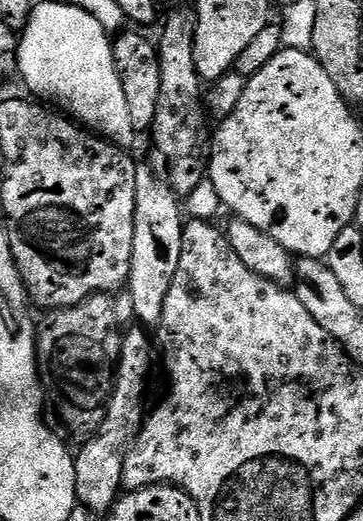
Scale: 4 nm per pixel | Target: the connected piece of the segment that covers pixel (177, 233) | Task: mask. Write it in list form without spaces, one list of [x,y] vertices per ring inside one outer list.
[[[145,165],[138,166],[135,173],[135,245],[131,245],[131,273],[127,292],[129,291],[129,303],[137,314],[136,322],[146,328],[156,328],[160,324],[165,298],[171,289],[171,281],[175,281],[175,269],[179,269],[179,257],[183,253],[183,218],[181,219],[181,207],[177,203],[180,203],[179,196],[162,176],[160,179]]]

